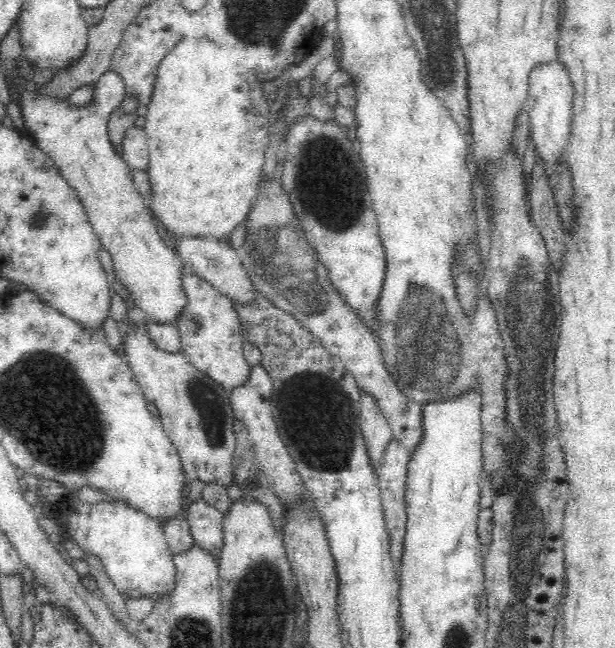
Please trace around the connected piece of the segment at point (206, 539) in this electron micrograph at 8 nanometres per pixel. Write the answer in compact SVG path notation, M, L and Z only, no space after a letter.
M201 496L189 504L185 518L198 548L215 560L220 558L225 541L223 514L214 505L206 503Z

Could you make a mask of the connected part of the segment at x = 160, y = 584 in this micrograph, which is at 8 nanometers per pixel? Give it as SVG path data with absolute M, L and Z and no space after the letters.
M71 497L67 500L70 508L66 512L68 523L63 527L64 532L81 547L84 553L94 553L100 558L106 575L110 577L110 581L115 585L115 590L118 590L119 594L123 594L126 599L148 596L154 602L166 600L174 594L177 582L174 555L168 547L163 527L158 524L158 521L128 505L114 504L114 501L88 503Z

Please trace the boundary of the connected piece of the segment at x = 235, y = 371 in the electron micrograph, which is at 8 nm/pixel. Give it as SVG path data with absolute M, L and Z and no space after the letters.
M188 271L184 274L183 286L189 303L176 324L181 336L181 353L192 366L208 374L227 391L245 385L249 381L252 366L244 356L244 333L233 300L207 280Z

